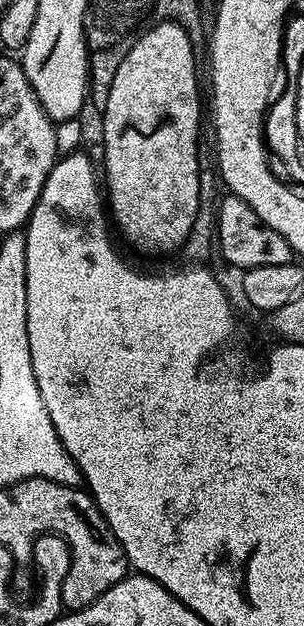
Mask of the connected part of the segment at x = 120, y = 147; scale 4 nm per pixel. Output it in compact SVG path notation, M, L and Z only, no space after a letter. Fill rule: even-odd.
M157 22L150 32L130 43L128 54L123 62L119 62L119 70L115 70L111 94L107 94L107 106L103 110L103 184L107 189L107 208L116 231L118 228L126 242L141 252L177 252L190 234L199 210L201 171L195 159L195 149L203 113L201 96L197 93L197 72L199 66L183 26Z

